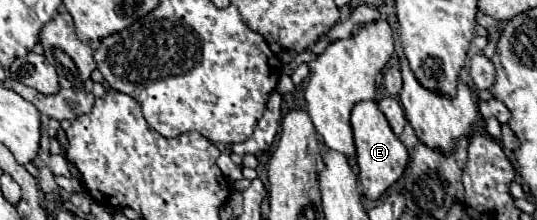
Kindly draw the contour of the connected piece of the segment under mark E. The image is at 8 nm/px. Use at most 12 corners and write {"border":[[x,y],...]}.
{"border":[[377,102],[351,112],[359,182],[369,200],[409,162]]}

